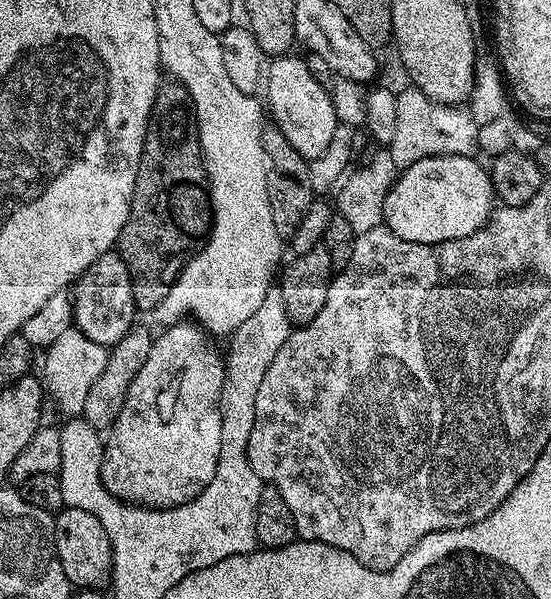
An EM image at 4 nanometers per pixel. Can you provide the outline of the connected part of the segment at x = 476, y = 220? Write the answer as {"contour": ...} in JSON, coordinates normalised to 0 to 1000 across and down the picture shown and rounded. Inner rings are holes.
{"contour":[[[795,259],[780,265],[759,265],[744,280],[731,284],[711,307],[701,326],[695,374],[702,376],[715,392],[737,399],[744,406],[780,406],[793,409],[804,402],[840,399],[846,392],[860,392],[886,371],[897,354],[897,324],[893,297],[887,284],[864,270],[862,260]]]}

